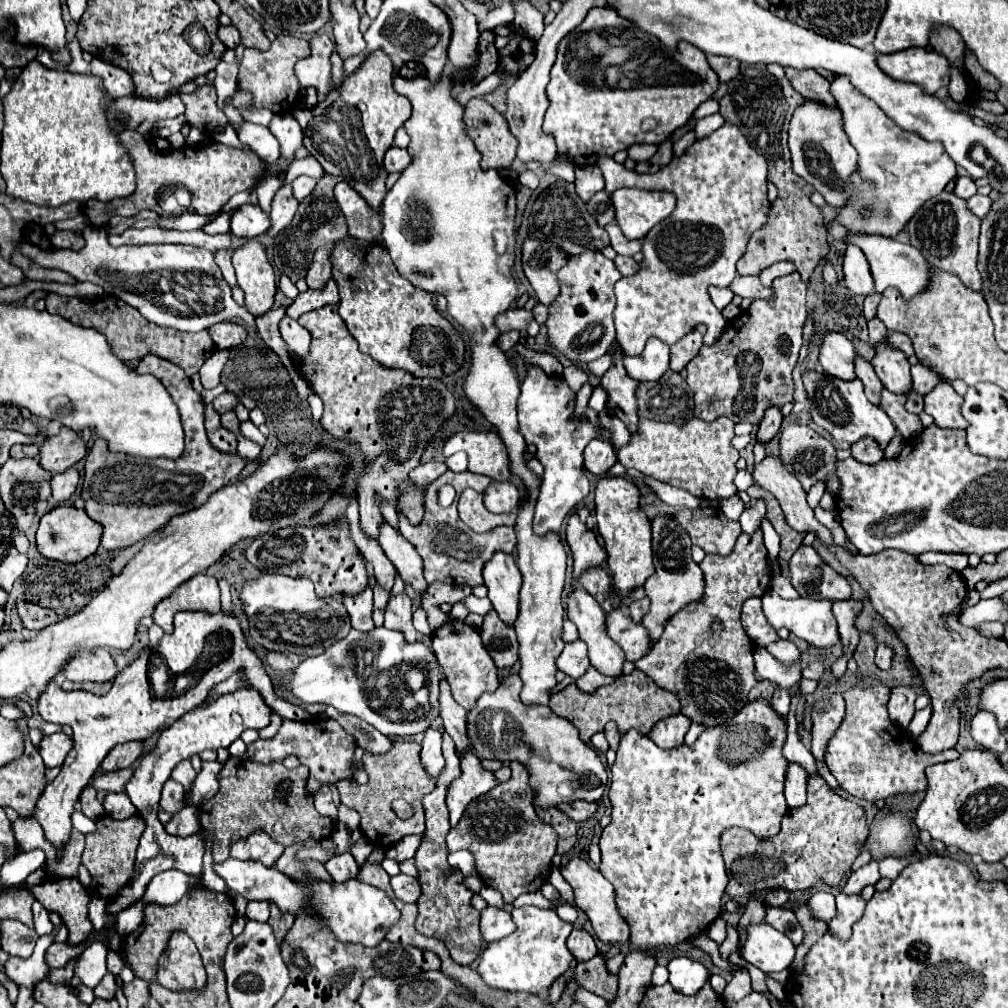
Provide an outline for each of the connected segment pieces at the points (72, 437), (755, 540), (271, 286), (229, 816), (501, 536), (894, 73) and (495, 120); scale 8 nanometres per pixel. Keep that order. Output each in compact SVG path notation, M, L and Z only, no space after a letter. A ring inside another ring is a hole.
M62 426L62 430L56 436L50 436L40 446L40 466L52 474L64 472L72 464L82 460L84 454L86 444L82 442L80 434Z
M756 530L754 534L742 532L738 536L738 542L732 550L730 556L712 556L706 554L704 560L700 562L700 570L704 572L704 594L698 602L690 602L682 610L668 620L664 634L660 636L658 642L652 644L648 654L644 654L640 660L636 660L636 668L642 670L644 674L652 676L658 686L678 694L682 702L682 714L686 714L692 722L704 722L706 726L716 726L720 722L726 722L748 702L748 692L758 684L756 670L754 670L754 642L748 638L748 634L742 630L740 624L740 610L744 600L752 596L762 596L764 590L770 588L770 576L766 572L766 548L762 542L762 530ZM718 616L724 624L724 630L720 634L708 632L708 622Z
M248 240L234 250L232 264L238 286L244 290L244 308L254 316L266 314L274 304L276 278L262 244L258 240Z
M250 760L240 764L236 776L222 778L218 794L198 808L202 828L214 836L214 862L220 864L228 860L232 842L238 842L256 828L264 828L276 842L284 846L296 840L304 842L306 838L328 838L332 832L332 820L314 810L312 798L308 798L304 790L306 778L306 766L288 770L280 762L254 764Z
M444 472L442 476L438 476L432 484L428 484L424 490L418 488L416 484L412 484L410 480L402 480L398 486L398 498L406 492L422 492L424 496L424 518L420 524L410 524L410 520L404 516L404 512L398 514L398 530L404 534L404 538L408 538L408 542L412 542L416 546L416 552L422 556L424 560L424 578L428 584L432 582L446 582L446 584L468 584L468 586L476 586L482 584L482 576L480 570L486 562L488 556L492 556L496 550L504 550L504 552L512 552L514 544L516 544L516 534L512 526L496 526L490 532L478 534L474 530L468 530L468 526L458 518L456 506L450 508L440 508L436 494L438 488L442 484L452 484L456 488L456 494L460 496L464 488L474 488L476 492L484 492L488 488L492 480L488 476L482 474L472 474L472 472Z
M908 48L896 54L876 54L876 62L892 80L918 84L926 94L934 94L950 82L948 60L934 50Z
M472 98L464 106L464 120L468 128L472 128L472 120L478 120L478 128L470 132L470 138L482 154L482 168L512 168L516 158L516 138L510 136L506 118L484 98Z

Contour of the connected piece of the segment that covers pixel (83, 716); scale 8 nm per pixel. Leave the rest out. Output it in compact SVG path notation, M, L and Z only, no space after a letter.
M180 612L180 616L174 618L174 634L164 636L162 644L158 646L154 654L164 654L164 650L172 650L174 658L184 658L184 662L164 662L168 672L168 690L164 696L156 696L152 692L150 682L150 652L144 652L140 658L136 658L128 668L124 668L112 682L112 688L106 696L96 696L86 690L62 690L56 686L54 680L48 682L44 692L38 698L38 712L46 722L64 726L68 724L74 730L74 748L68 752L60 774L46 784L44 794L40 796L32 818L40 822L44 828L46 838L56 844L58 848L68 840L68 834L72 830L70 814L74 812L74 806L78 802L78 796L88 786L88 778L92 778L99 768L102 760L108 754L110 748L124 742L144 742L146 738L158 734L166 722L172 718L180 718L182 714L198 708L206 696L208 690L216 682L222 682L224 678L230 678L232 672L244 668L248 670L248 678L252 682L252 688L256 688L264 702L270 706L270 710L278 716L292 718L292 720L310 720L312 716L304 712L300 706L294 706L290 702L282 702L274 694L274 686L270 676L264 672L260 658L248 648L246 638L242 634L242 628L238 620L232 614L200 614L200 612Z

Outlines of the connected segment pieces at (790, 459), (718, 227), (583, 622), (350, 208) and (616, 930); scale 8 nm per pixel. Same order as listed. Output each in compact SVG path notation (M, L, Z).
M788 426L786 430L782 430L782 434L780 434L780 460L790 472L796 474L796 478L800 480L804 490L808 490L814 482L824 480L826 490L832 496L836 496L840 492L840 480L834 476L836 474L836 450L826 438L822 438L812 428L808 428L808 426Z
M724 124L702 140L696 140L680 158L674 158L666 168L656 174L636 174L626 170L624 164L614 162L614 158L600 158L598 168L606 180L606 192L619 188L638 188L638 190L660 190L672 192L676 196L676 208L670 218L656 224L642 240L642 262L640 272L616 282L616 308L614 326L616 342L622 346L626 356L638 356L650 336L660 338L666 344L680 340L684 334L692 332L696 324L708 326L708 344L716 342L722 334L726 320L720 310L712 304L708 288L724 288L736 276L736 262L746 250L750 236L768 222L770 202L766 198L766 160L760 156L748 140L742 136L738 126Z
M572 590L566 598L568 618L578 626L580 638L588 644L590 664L608 676L620 676L624 664L624 652L604 632L604 616L598 602L586 590Z
M344 180L334 186L334 196L346 218L348 234L352 238L374 242L382 234L378 212L368 208L364 198L360 198L360 194L356 194L356 190L352 190Z
M572 858L566 866L560 866L560 874L564 876L564 880L572 886L574 896L576 896L576 906L580 910L586 912L586 916L592 922L592 928L596 932L596 936L604 942L612 942L612 944L620 944L628 940L628 924L624 922L624 918L616 912L616 904L614 904L614 888L612 884L596 870L592 868L586 860L582 858Z

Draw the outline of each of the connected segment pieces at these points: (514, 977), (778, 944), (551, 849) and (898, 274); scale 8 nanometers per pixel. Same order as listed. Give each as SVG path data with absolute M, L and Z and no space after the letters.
M522 906L512 910L512 918L516 930L498 942L490 942L480 956L476 970L492 988L538 994L540 990L550 988L552 982L570 968L572 954L566 948L566 938L572 932L572 924L562 922L554 908L540 910L534 906Z
M762 922L748 928L748 940L742 948L742 956L764 974L774 974L792 966L796 946L788 940L788 936Z
M510 762L510 768L512 778L480 798L474 798L448 834L448 852L472 852L480 880L484 886L498 890L502 900L514 900L520 894L534 892L548 880L558 842L556 832L536 816L532 790L528 790L528 772L518 762Z
M852 234L848 242L856 244L866 254L866 258L870 262L870 270L872 270L874 282L876 282L876 292L882 294L886 288L898 288L904 300L912 300L920 292L928 290L930 280L934 276L934 270L914 246L902 244L902 242L892 240L892 238L870 236L870 234Z

